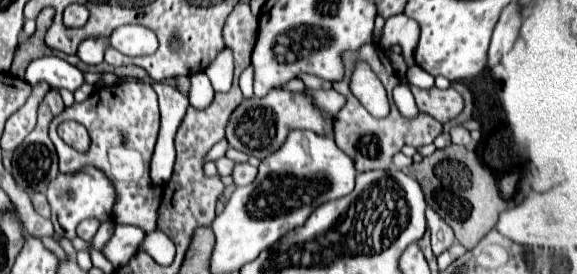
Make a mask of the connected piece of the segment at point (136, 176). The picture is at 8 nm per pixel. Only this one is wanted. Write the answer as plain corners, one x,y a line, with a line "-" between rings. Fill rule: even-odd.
124,80
120,84
96,88
84,102
74,102
72,106
64,108
64,112
58,114
50,124
50,140
58,152
60,172
76,172
84,166
96,166
104,170
108,178
112,178
118,192
114,220
118,224
142,226
146,232
152,232
156,230
158,208
162,200
162,188
152,186
150,180
150,158
158,128
160,112
158,102
150,102
150,84
142,80
-
64,120
76,120
86,126
90,134
90,148
86,152
78,152
58,138
56,128

